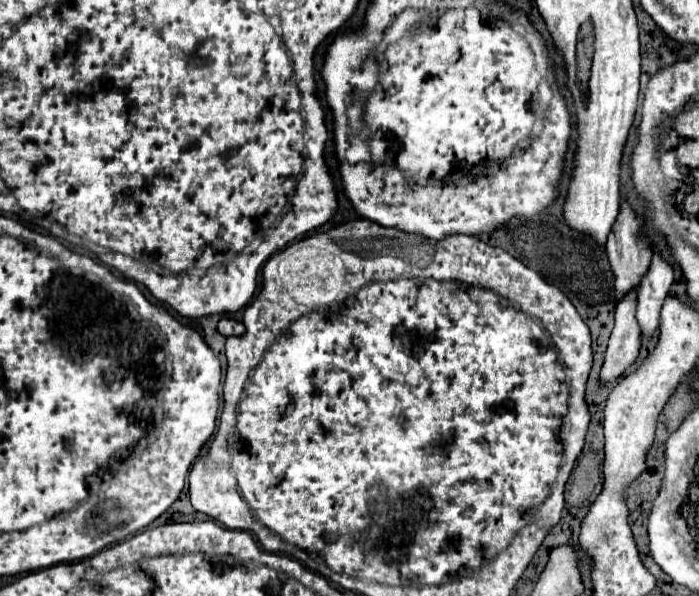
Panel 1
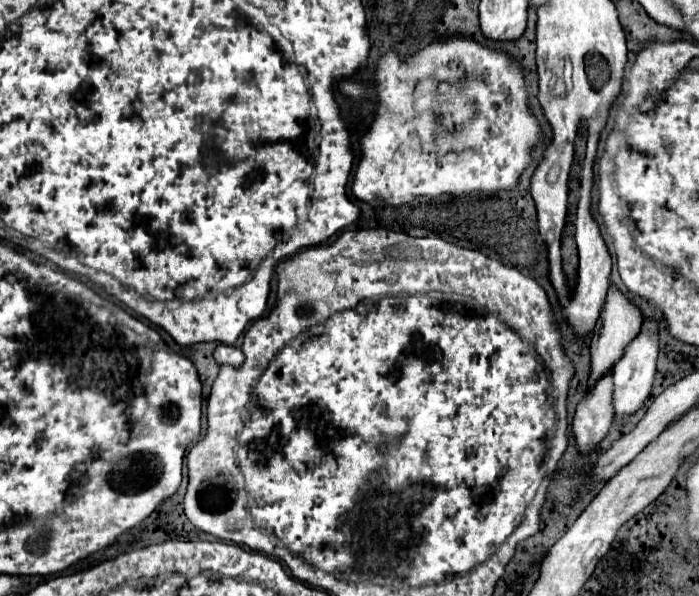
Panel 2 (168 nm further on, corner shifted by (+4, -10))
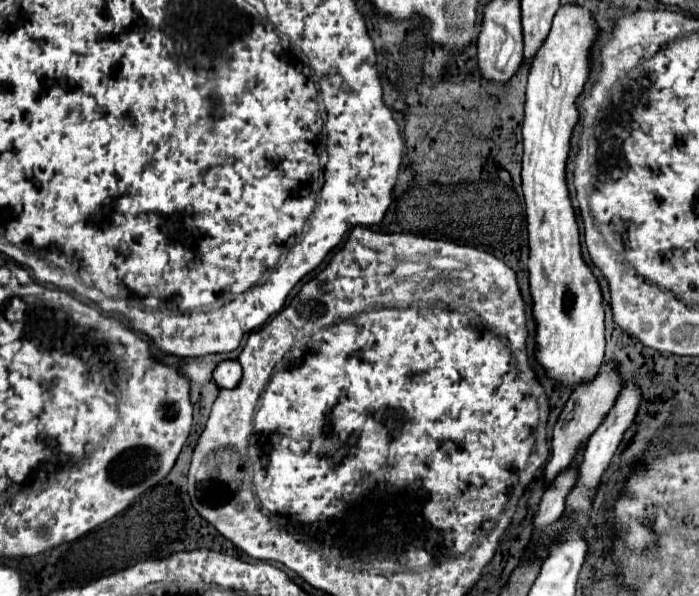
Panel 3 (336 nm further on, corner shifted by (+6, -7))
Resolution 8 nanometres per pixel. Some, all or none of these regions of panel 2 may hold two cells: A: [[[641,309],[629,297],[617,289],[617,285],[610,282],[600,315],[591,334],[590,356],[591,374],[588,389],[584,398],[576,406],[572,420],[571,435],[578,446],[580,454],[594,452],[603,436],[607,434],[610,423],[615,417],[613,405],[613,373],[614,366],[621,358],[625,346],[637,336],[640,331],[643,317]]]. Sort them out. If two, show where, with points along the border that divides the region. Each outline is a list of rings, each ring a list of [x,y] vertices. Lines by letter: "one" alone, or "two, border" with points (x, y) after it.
A: two, border (612, 369), (608, 369), (589, 387)

